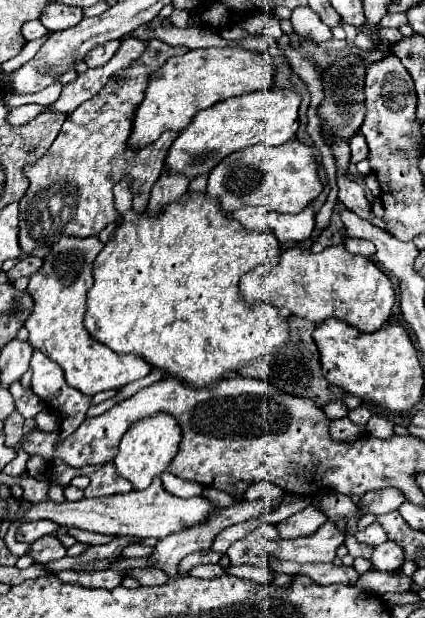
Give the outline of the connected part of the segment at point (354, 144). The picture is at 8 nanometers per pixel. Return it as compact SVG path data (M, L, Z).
M357 132L357 134L349 140L349 146L351 146L351 162L353 162L353 164L357 164L359 160L367 158L369 148L367 148L367 144L365 144L365 136L363 136L361 132Z

